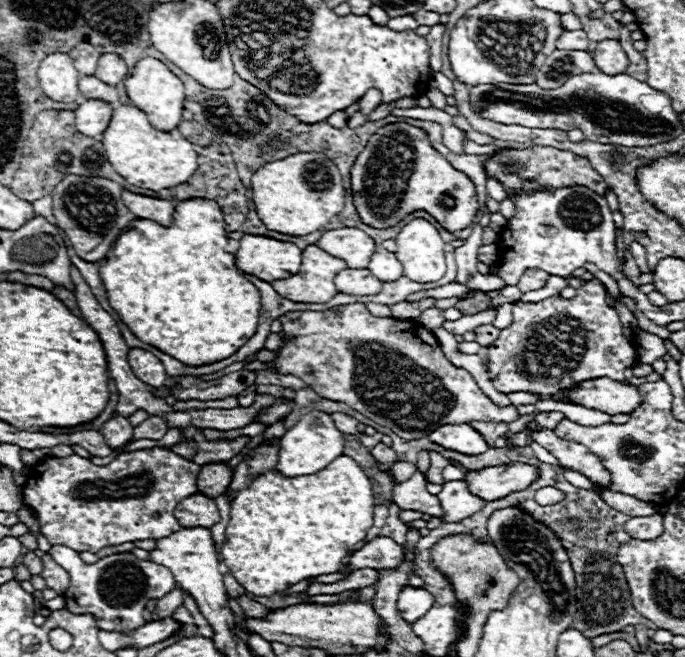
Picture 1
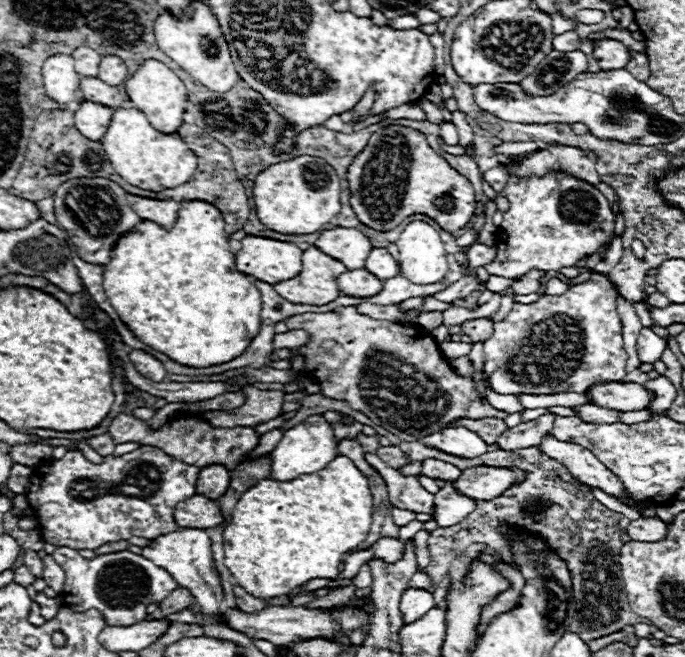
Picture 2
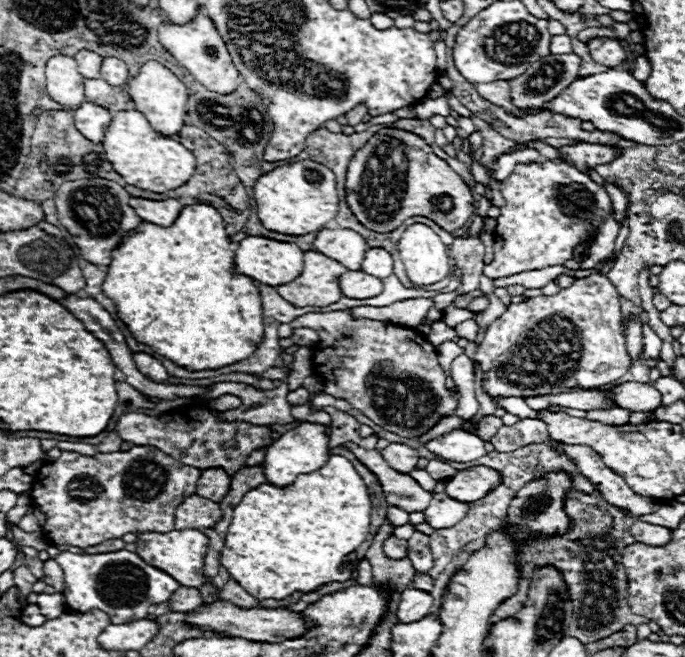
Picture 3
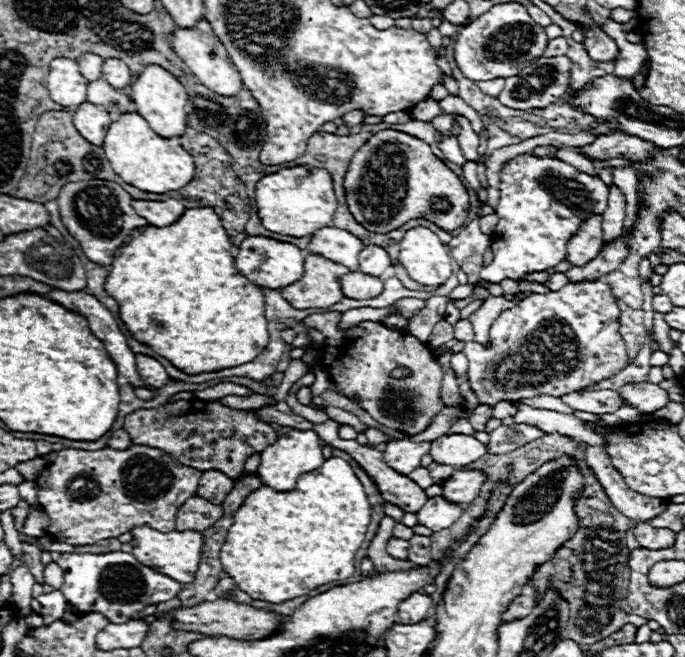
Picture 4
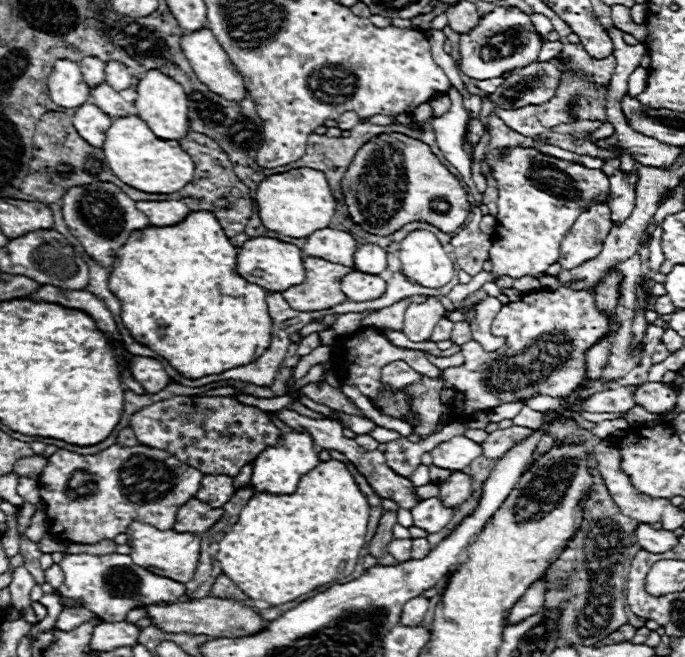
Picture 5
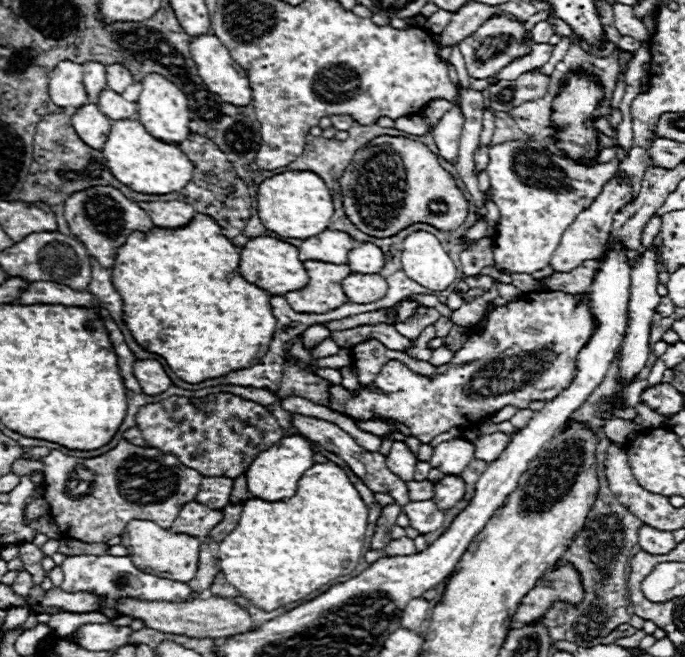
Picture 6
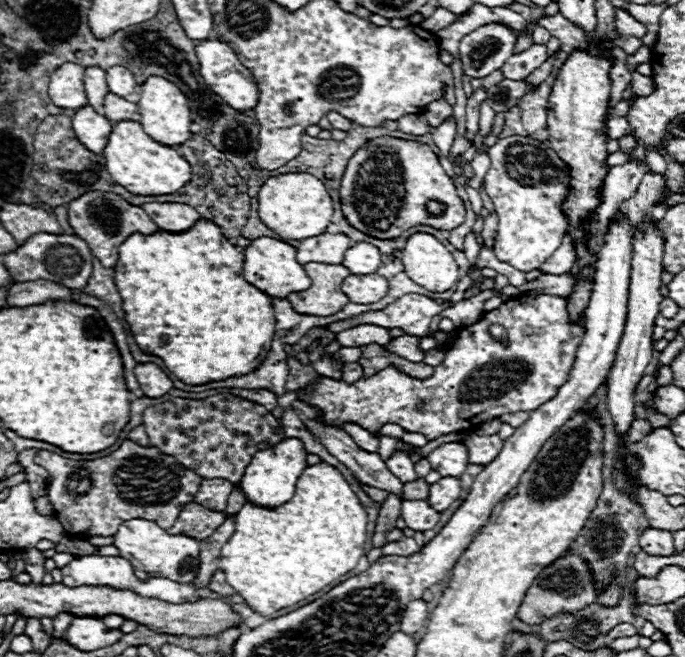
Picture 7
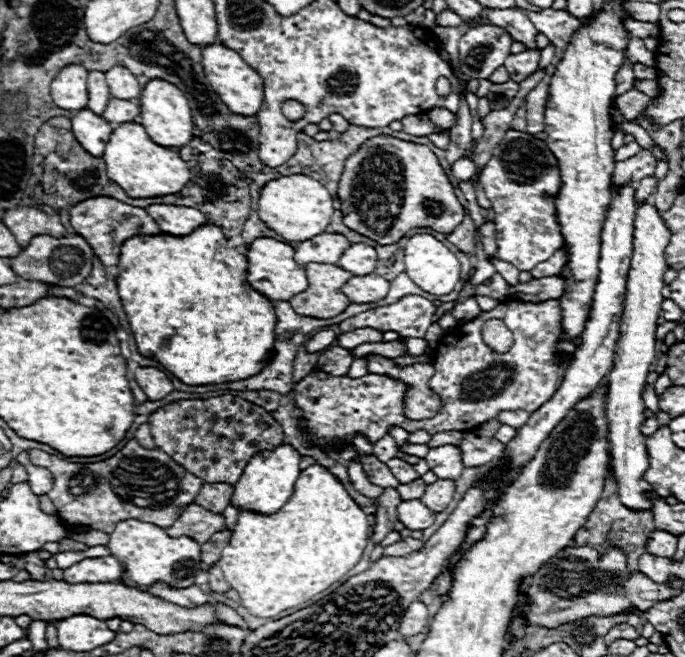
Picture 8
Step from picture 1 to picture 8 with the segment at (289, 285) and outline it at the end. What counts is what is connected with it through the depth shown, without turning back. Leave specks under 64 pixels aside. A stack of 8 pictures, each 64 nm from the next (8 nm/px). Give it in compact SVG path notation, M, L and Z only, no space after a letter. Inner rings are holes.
M314 262L306 264L304 270L306 276L310 278L310 286L302 294L290 298L290 304L296 314L326 320L346 310L350 300L342 294L342 286L352 276L350 272L334 264L314 264Z

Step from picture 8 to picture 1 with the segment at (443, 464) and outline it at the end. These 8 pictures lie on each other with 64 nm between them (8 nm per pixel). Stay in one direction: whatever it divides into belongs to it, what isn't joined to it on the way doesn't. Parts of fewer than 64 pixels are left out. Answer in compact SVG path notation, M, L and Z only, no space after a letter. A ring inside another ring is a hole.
M446 424L438 430L430 432L430 442L454 450L460 454L484 454L490 446L484 442L484 438L468 424Z

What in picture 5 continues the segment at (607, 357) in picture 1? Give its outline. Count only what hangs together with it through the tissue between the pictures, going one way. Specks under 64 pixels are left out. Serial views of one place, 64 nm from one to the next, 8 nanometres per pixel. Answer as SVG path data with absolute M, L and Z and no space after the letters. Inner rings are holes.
M558 288L554 292L532 292L532 294L524 294L518 302L510 302L506 306L502 306L502 310L496 314L496 318L492 320L492 334L504 338L504 346L496 352L486 352L480 342L470 340L466 342L466 346L462 346L462 356L464 356L464 364L458 368L444 368L442 374L438 378L416 378L416 372L402 360L398 362L390 362L384 370L382 370L382 382L386 382L386 386L394 386L398 390L404 390L412 402L410 402L410 416L412 420L412 428L414 432L424 440L428 436L432 436L436 432L436 426L442 422L442 416L448 416L450 420L470 420L474 414L478 412L486 412L492 410L504 402L516 402L516 400L528 400L532 396L544 394L544 396L552 396L552 398L562 398L566 396L570 390L574 390L584 376L584 352L590 350L606 332L608 332L608 316L602 314L600 310L596 310L594 306L594 290L570 290L570 288ZM560 306L564 310L568 310L568 314L560 314ZM442 388L454 390L452 402L444 404L440 398Z

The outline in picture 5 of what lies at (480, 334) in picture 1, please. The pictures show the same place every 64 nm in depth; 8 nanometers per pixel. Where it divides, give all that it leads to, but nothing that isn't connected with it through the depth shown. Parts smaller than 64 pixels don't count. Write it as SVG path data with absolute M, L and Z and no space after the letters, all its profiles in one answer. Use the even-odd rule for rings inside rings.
M456 322L454 328L452 328L452 334L450 334L450 342L462 346L462 344L466 344L468 340L472 340L470 324L466 324L466 322Z

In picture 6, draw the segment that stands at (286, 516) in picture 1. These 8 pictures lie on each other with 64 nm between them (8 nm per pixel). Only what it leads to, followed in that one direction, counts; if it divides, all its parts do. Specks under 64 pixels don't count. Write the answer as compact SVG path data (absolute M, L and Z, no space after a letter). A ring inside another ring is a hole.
M334 462L314 464L298 480L298 490L282 502L250 498L238 526L220 542L218 566L226 580L256 608L272 612L306 598L338 576L350 574L364 548L368 508Z

